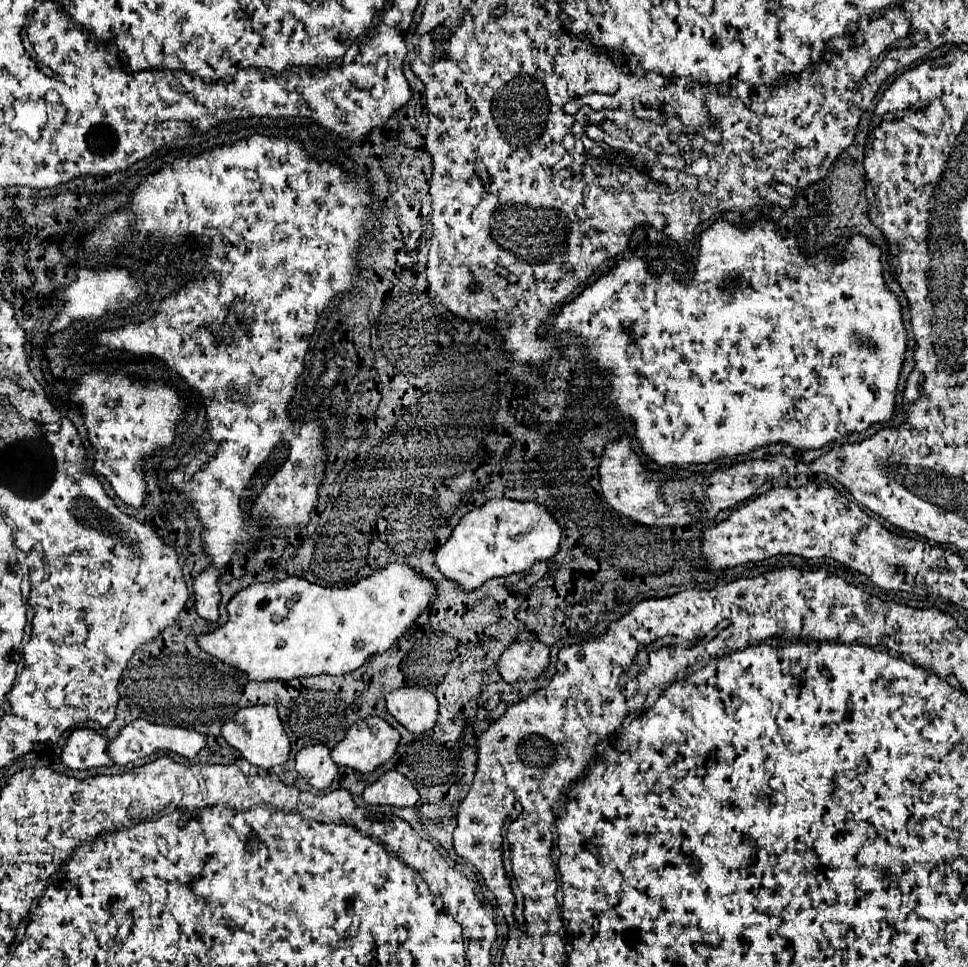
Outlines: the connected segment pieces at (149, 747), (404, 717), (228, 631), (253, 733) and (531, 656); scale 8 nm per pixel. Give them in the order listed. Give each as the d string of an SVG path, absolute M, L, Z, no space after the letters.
M133 720L127 724L115 740L109 742L109 756L113 758L115 764L125 766L129 762L135 762L137 758L147 758L159 750L169 750L185 758L195 758L203 748L207 746L205 734L199 734L195 730L187 728L173 728L173 726L161 726L161 724L151 724L147 720Z
M399 688L387 694L389 714L409 732L427 732L437 722L437 698L425 688Z
M405 562L387 564L367 578L345 588L327 588L303 578L285 578L269 584L253 584L231 598L225 626L199 638L199 646L219 660L243 670L249 680L291 680L315 674L345 674L363 666L371 656L397 646L397 640L413 626L417 616L435 600L435 582Z
M251 706L251 708L239 710L229 722L223 724L221 734L253 766L273 768L277 764L285 764L287 758L289 758L291 742L289 742L289 736L285 734L285 730L283 730L283 724L279 720L275 706Z
M539 640L513 642L499 658L497 670L509 684L535 680L549 666L549 648Z

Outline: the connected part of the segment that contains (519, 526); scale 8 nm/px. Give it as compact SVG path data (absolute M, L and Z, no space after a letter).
M491 498L471 510L453 530L451 538L439 548L435 564L445 578L455 580L463 590L475 590L489 578L509 576L529 570L535 562L553 558L559 552L563 526L537 502L517 502L509 498Z

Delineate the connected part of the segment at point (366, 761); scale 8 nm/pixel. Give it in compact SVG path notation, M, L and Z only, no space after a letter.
M383 718L357 720L347 736L333 748L331 756L337 766L349 766L357 772L371 774L385 764L397 750L399 732Z

